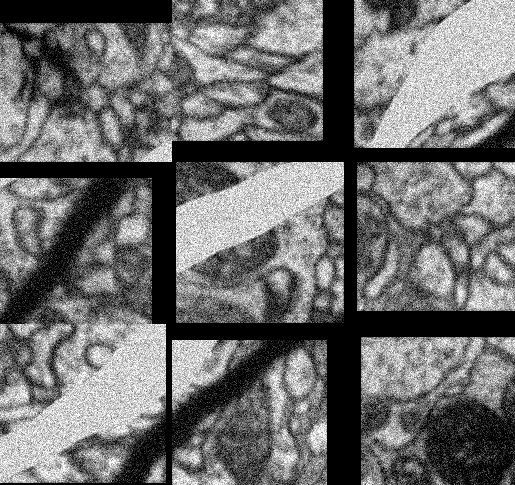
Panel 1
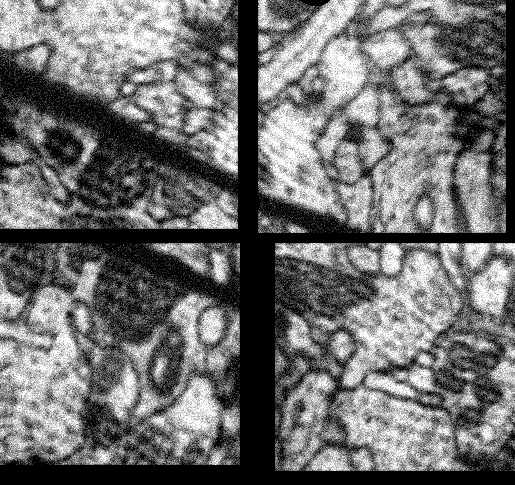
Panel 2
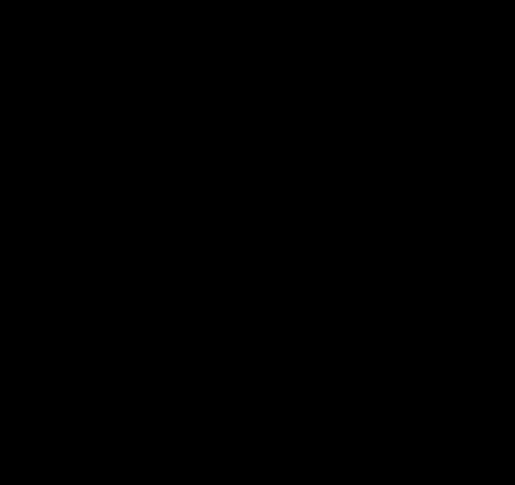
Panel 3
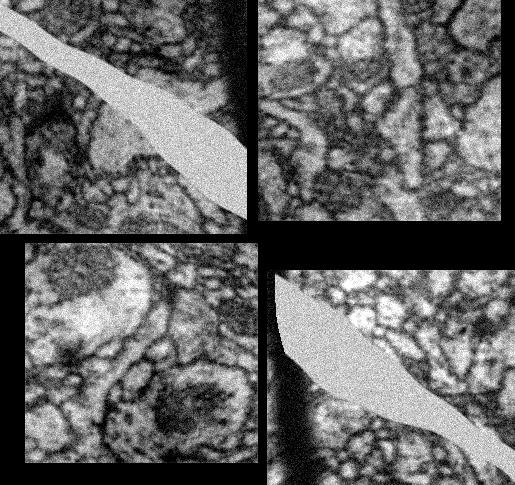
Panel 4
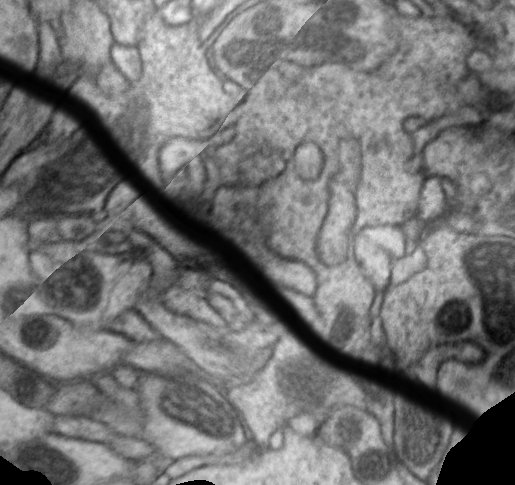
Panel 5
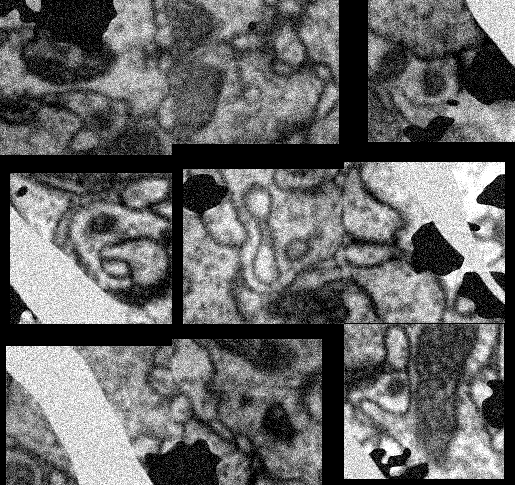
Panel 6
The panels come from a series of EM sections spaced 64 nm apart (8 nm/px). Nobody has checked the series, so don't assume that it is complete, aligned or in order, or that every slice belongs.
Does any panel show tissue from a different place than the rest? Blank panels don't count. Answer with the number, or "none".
4

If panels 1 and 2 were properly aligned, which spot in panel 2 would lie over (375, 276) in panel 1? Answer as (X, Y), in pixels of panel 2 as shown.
(498, 350)

